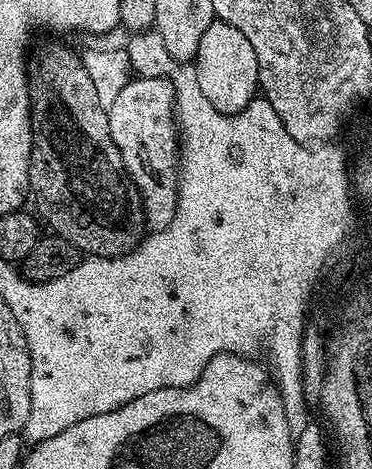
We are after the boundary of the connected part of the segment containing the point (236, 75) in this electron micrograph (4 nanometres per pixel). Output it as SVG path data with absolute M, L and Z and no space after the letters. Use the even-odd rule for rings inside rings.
M214 20L202 35L202 43L194 58L196 65L196 89L220 113L240 113L251 101L257 100L260 87L258 75L258 55L254 55L254 47L246 40L242 31L230 27L230 23Z

